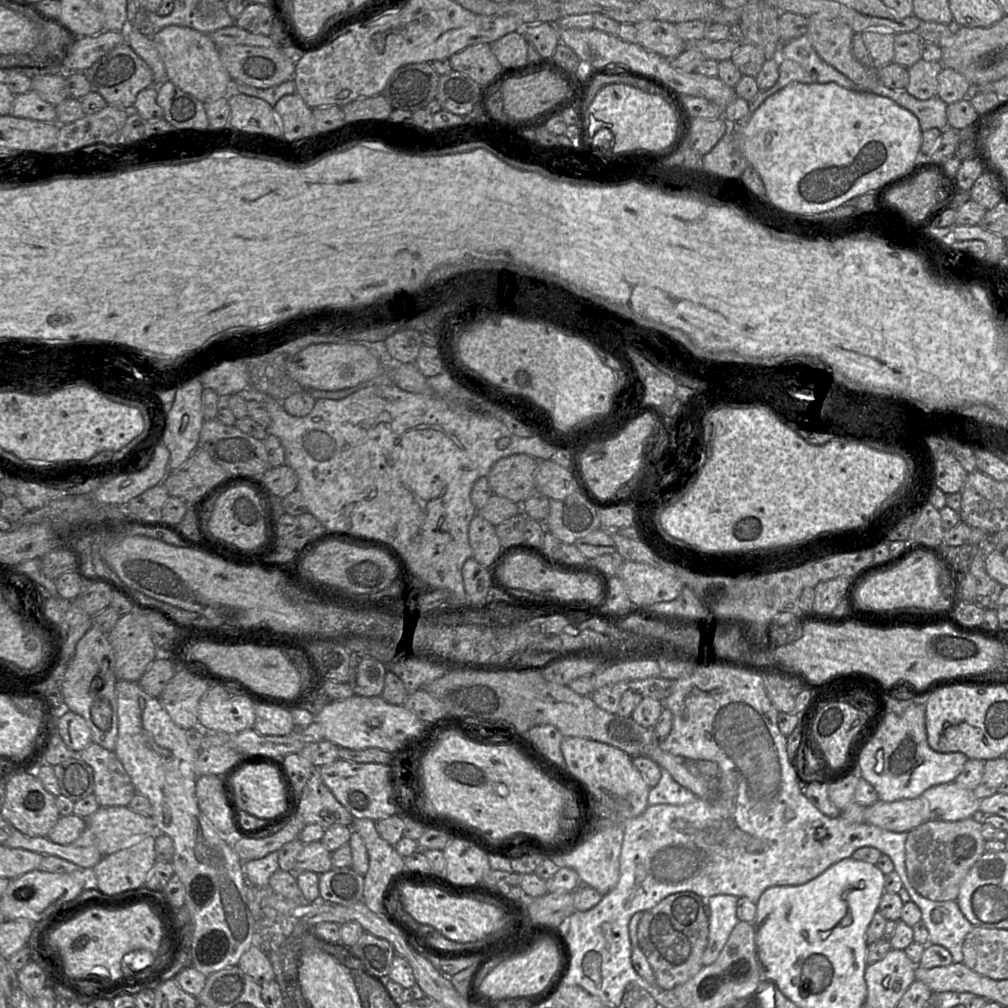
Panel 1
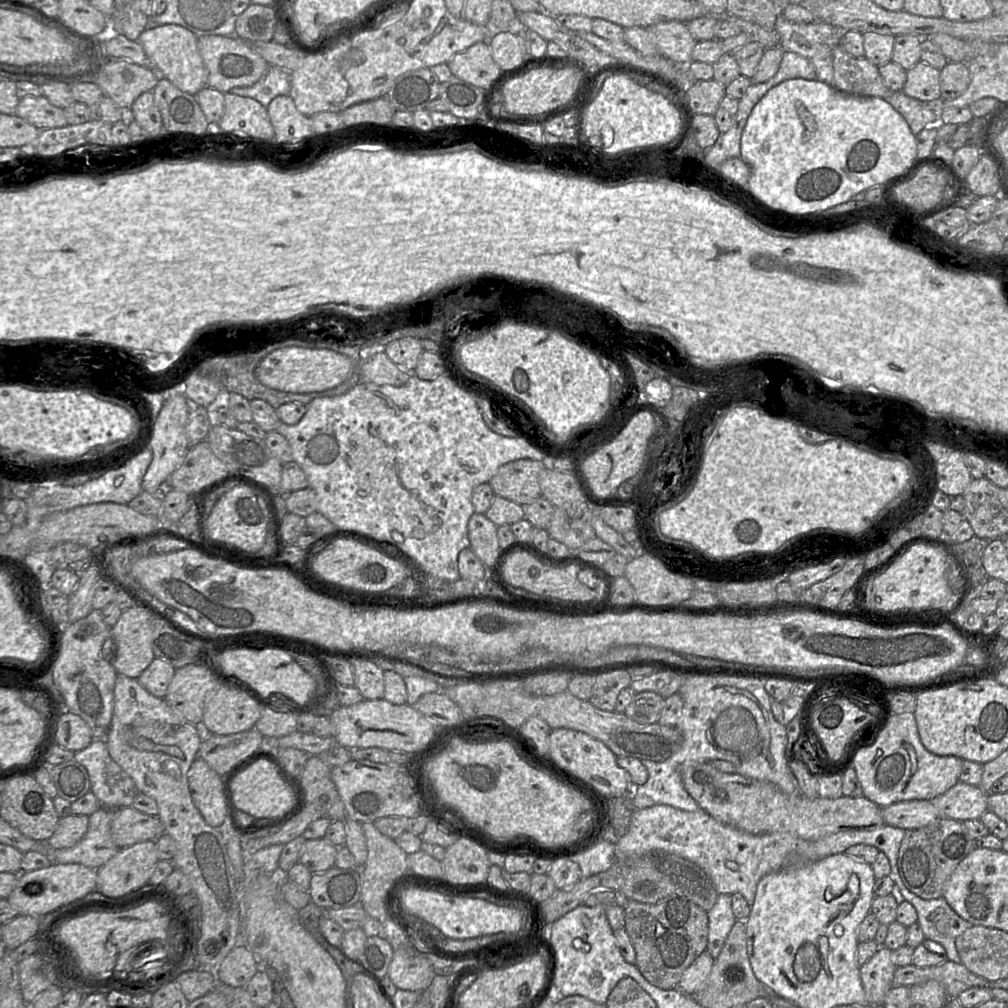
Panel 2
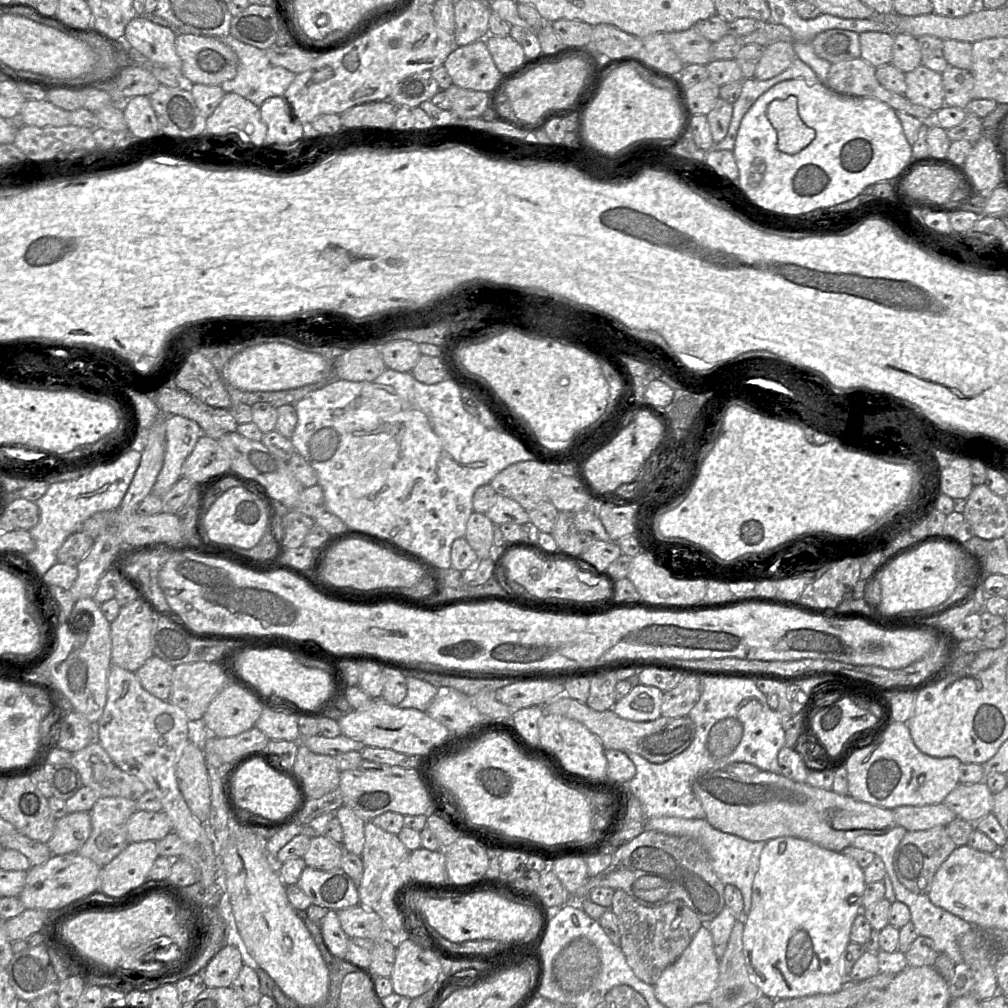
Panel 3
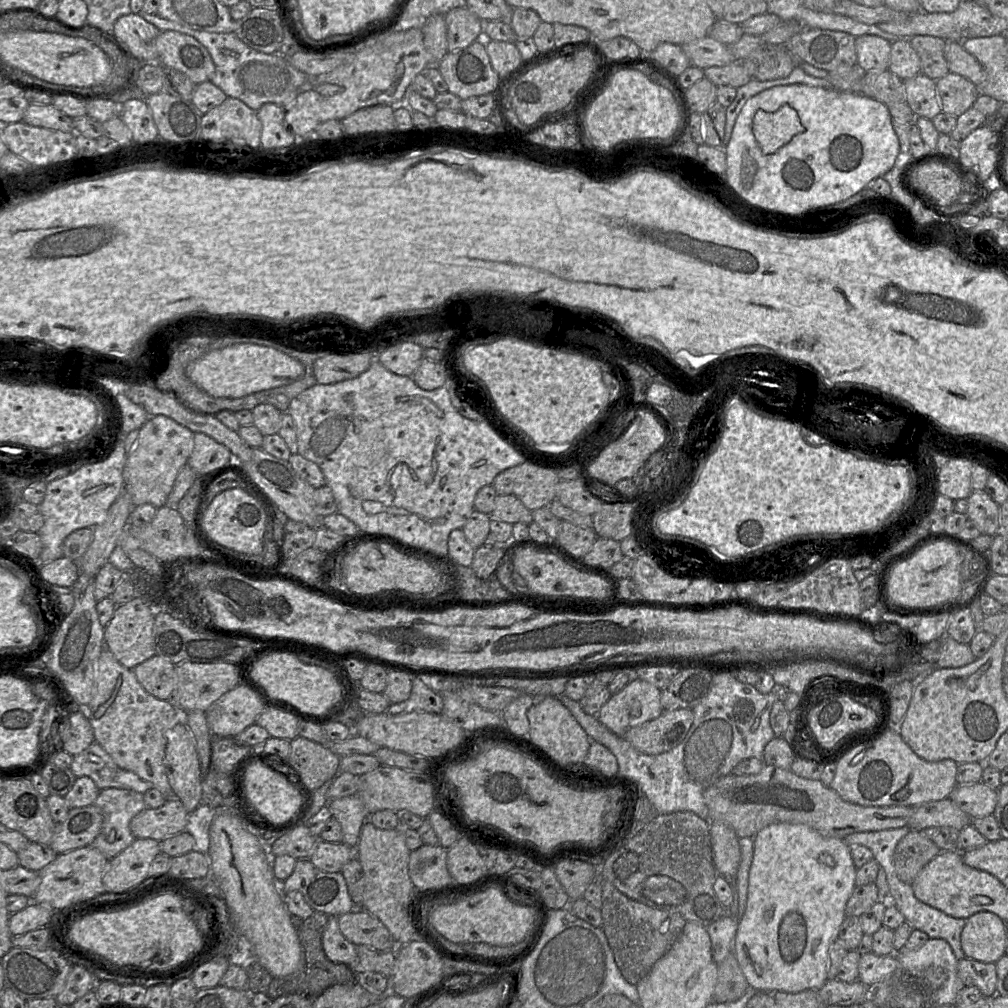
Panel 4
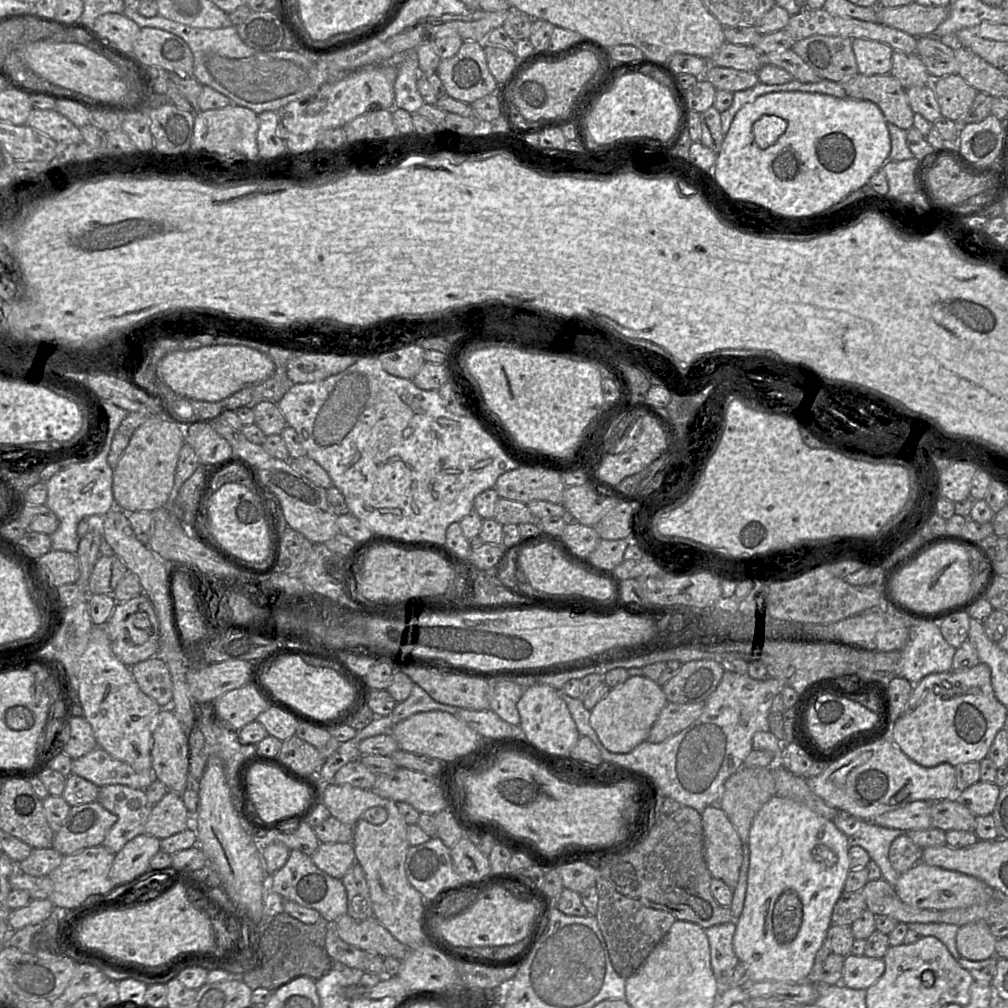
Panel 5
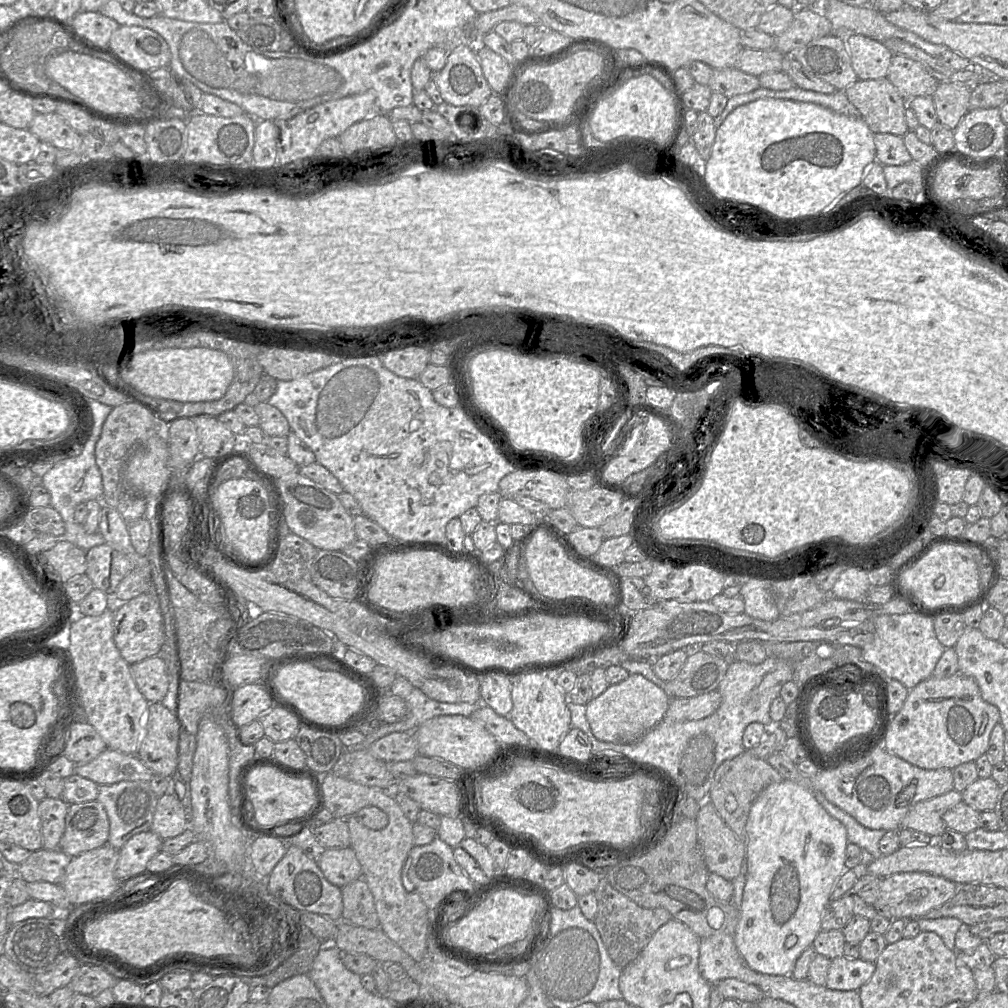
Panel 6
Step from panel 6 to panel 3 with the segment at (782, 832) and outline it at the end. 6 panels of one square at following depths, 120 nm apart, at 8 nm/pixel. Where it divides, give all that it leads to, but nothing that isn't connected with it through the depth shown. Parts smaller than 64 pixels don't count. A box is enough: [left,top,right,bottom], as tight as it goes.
[742,837,865,1000]

